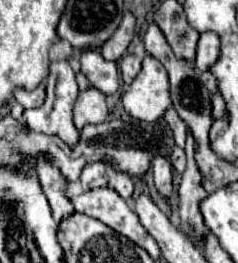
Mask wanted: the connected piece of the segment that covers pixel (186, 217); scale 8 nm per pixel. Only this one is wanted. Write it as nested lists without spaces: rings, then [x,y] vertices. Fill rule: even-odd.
[[[190,130],[186,136],[184,152],[186,152],[188,162],[186,162],[186,172],[182,174],[182,182],[180,182],[180,190],[178,190],[180,192],[180,210],[178,210],[180,228],[188,236],[194,236],[196,244],[200,246],[202,236],[208,234],[208,228],[206,228],[206,224],[202,220],[202,212],[200,212],[200,202],[208,196],[208,190],[204,188],[204,178],[194,160],[194,138],[190,136]]]

